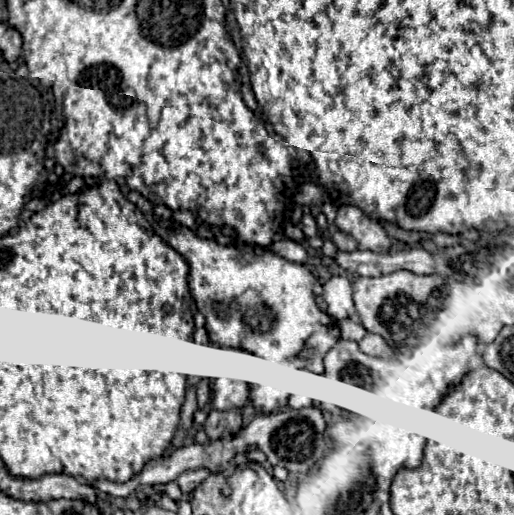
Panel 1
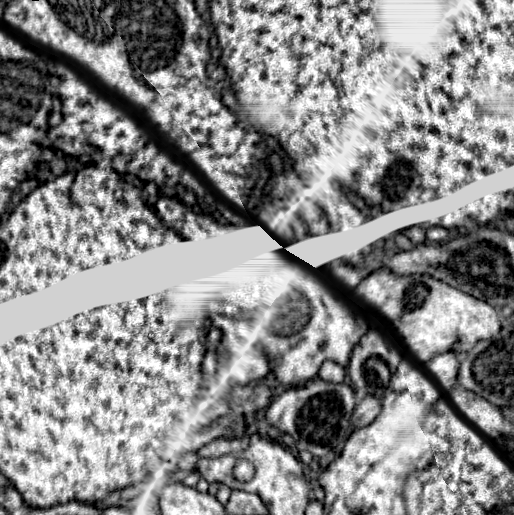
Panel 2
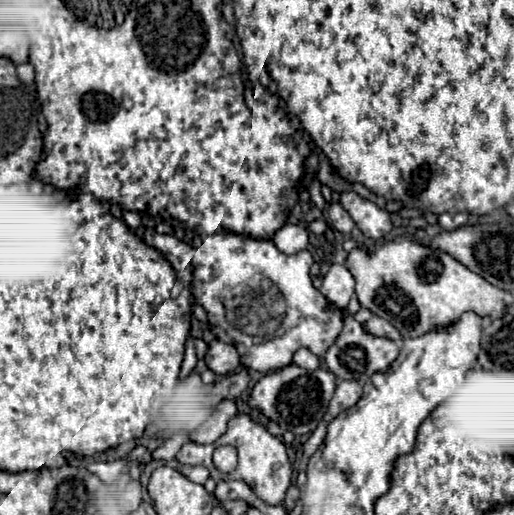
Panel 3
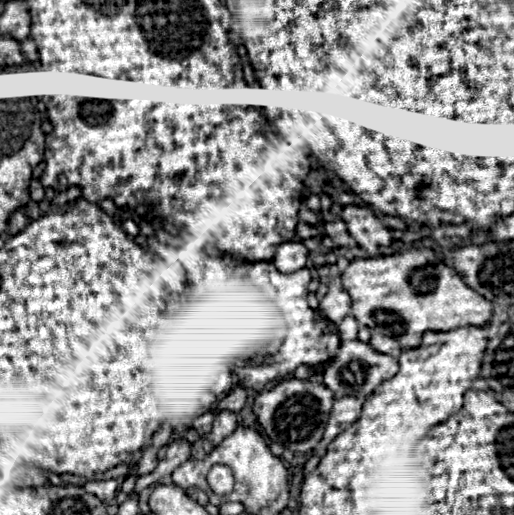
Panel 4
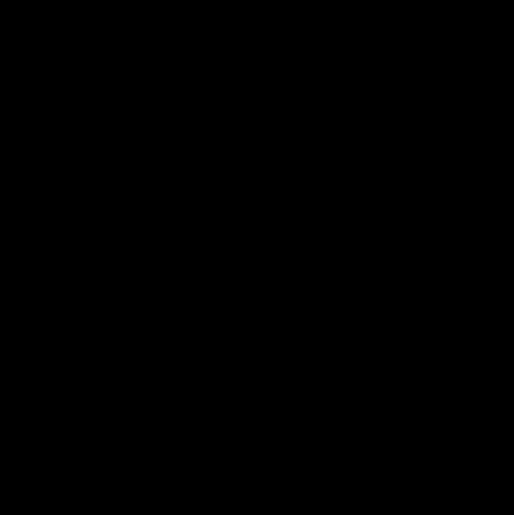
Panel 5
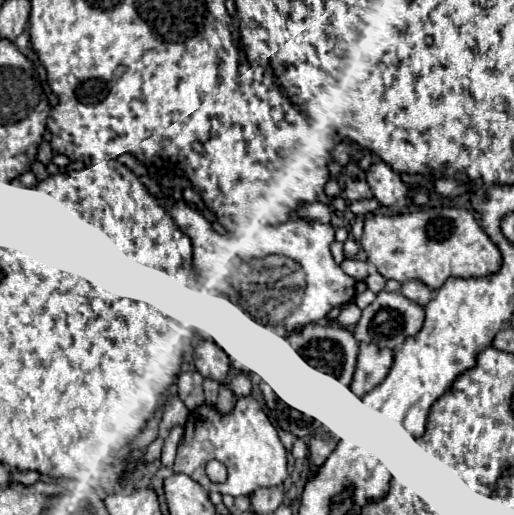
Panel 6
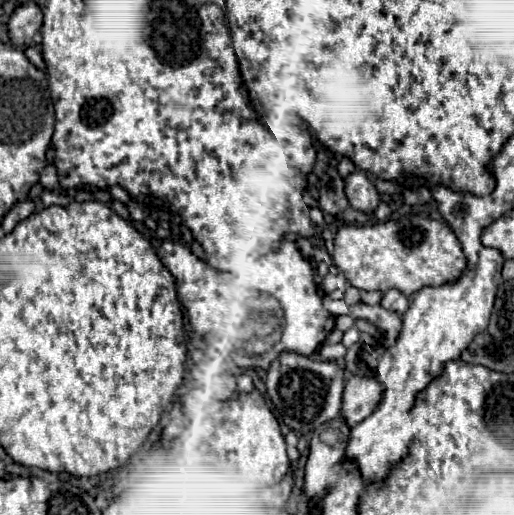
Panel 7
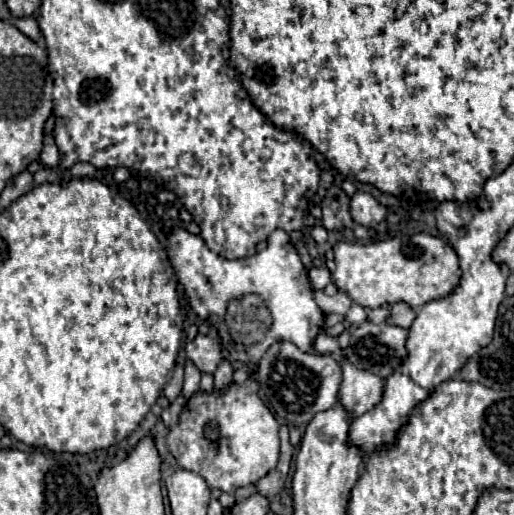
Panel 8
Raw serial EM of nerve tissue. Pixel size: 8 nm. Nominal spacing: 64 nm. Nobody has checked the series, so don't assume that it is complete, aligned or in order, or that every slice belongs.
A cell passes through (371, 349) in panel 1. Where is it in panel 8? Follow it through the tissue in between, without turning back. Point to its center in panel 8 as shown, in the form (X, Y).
(400, 314)

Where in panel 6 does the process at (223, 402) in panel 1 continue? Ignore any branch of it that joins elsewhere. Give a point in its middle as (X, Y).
(212, 362)

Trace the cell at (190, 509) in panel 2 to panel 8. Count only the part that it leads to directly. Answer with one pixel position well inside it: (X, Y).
(188, 493)

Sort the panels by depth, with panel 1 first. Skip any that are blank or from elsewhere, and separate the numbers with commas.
1, 2, 3, 4, 6, 7, 8

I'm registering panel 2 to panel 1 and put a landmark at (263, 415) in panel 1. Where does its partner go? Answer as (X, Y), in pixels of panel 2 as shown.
(289, 392)

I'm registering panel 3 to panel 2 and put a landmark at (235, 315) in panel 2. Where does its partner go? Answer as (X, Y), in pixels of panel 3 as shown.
(215, 293)

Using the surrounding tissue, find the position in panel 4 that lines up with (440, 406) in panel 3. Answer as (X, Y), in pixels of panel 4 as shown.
(436, 425)

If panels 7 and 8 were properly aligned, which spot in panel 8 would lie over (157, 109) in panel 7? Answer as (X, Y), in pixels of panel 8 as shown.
(155, 89)

